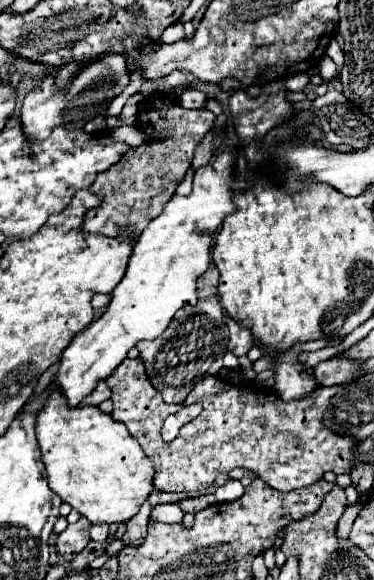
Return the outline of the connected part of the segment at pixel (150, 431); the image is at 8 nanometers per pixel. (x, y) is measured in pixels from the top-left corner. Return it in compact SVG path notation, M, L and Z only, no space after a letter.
M139 358L123 360L123 364L115 368L105 382L113 392L111 418L127 426L129 434L137 438L143 452L153 462L153 484L157 490L197 492L209 488L219 472L247 468L271 488L287 492L321 480L327 470L335 474L351 470L353 448L357 442L347 436L337 436L325 430L321 424L321 416L329 398L346 384L320 386L303 398L283 402L273 390L249 384L233 384L227 378L205 376L205 380L201 380L185 400L185 404L201 402L201 414L185 424L175 440L165 442L159 436L163 420L169 414L179 412L181 406L163 402L161 392L155 390L147 378L143 362Z

